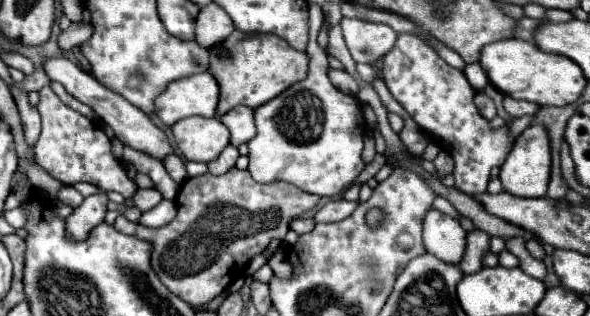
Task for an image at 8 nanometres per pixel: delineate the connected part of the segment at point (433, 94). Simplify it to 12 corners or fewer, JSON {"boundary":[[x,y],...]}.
{"boundary":[[400,34],[382,76],[454,158],[456,188],[486,192],[514,140],[474,88],[418,36]]}

